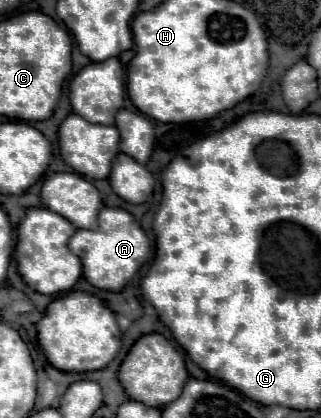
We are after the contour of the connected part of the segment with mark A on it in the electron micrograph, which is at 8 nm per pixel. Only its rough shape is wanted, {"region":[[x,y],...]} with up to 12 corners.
{"region":[[100,210],[68,246],[92,286],[120,292],[151,254],[130,212]]}

